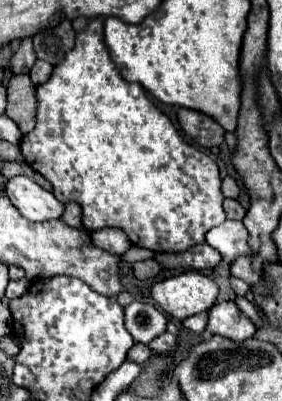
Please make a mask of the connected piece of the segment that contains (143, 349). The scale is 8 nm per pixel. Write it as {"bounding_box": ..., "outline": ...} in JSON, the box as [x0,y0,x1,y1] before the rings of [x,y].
{"bounding_box":[127,344,151,366],"outline":[[[133,344],[133,348],[131,348],[129,354],[127,354],[129,360],[133,360],[133,362],[137,362],[137,364],[141,364],[141,366],[149,360],[149,356],[151,356],[151,350],[149,350],[145,344]]]}

